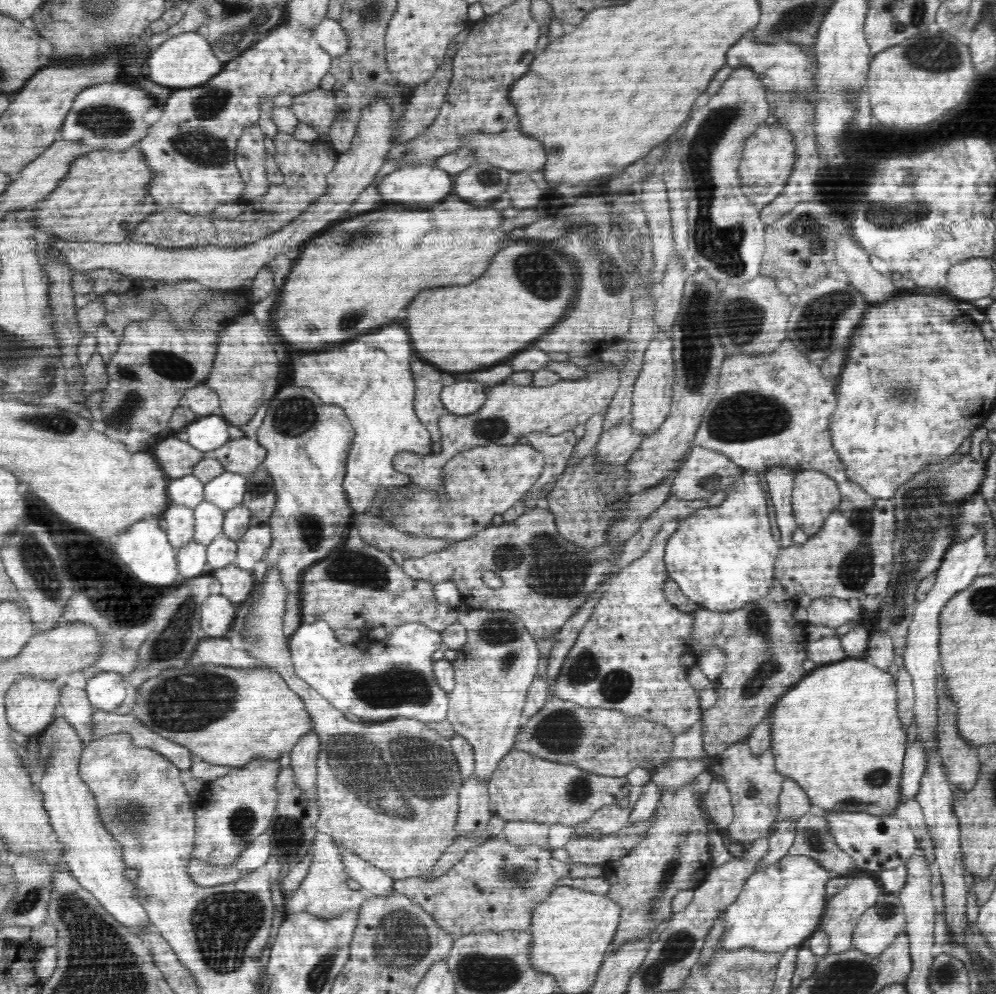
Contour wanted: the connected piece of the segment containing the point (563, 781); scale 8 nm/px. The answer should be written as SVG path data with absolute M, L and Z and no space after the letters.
M523 751L504 755L488 785L490 811L505 821L536 821L576 827L602 808L627 799L632 785L626 777L591 774L574 764L558 764Z

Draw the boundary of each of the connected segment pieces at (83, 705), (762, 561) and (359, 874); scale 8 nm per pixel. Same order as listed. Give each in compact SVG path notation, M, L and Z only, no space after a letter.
M63 686L64 692L60 694L60 704L57 714L68 721L78 733L84 744L93 741L94 721L92 714L96 707L90 702L84 689Z
M745 470L733 482L733 490L718 506L706 506L694 514L680 519L678 531L666 543L664 563L668 578L676 581L682 593L714 612L739 609L749 602L764 596L773 585L775 578L776 553L781 547L772 537L770 516L768 516L768 498L755 471Z
M339 847L339 851L348 877L358 882L363 892L371 896L388 896L388 892L394 892L395 880L386 876L380 868L366 862L346 847Z

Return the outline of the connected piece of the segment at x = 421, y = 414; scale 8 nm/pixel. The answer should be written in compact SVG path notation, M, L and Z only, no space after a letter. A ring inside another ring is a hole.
M420 360L412 362L412 372L416 372L414 374L416 416L429 430L432 442L441 442L439 420L441 416L449 413L441 401L443 374Z

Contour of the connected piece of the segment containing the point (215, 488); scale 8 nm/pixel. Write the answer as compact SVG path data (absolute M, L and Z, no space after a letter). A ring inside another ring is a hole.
M224 471L220 476L204 483L204 500L226 512L242 503L247 480L247 475Z

